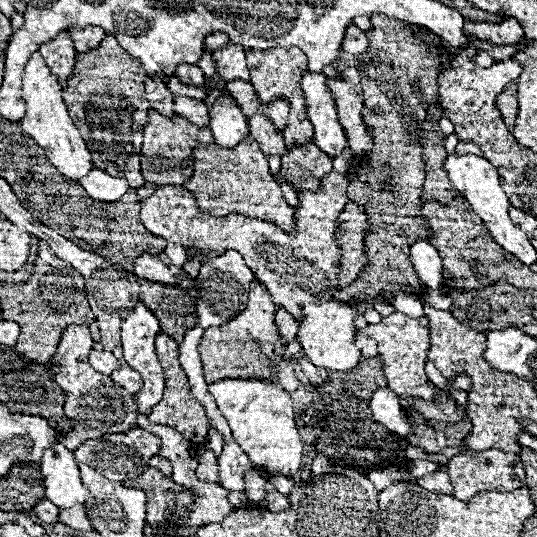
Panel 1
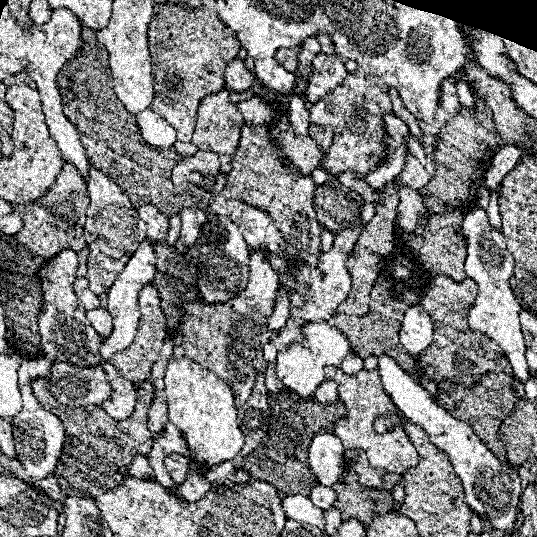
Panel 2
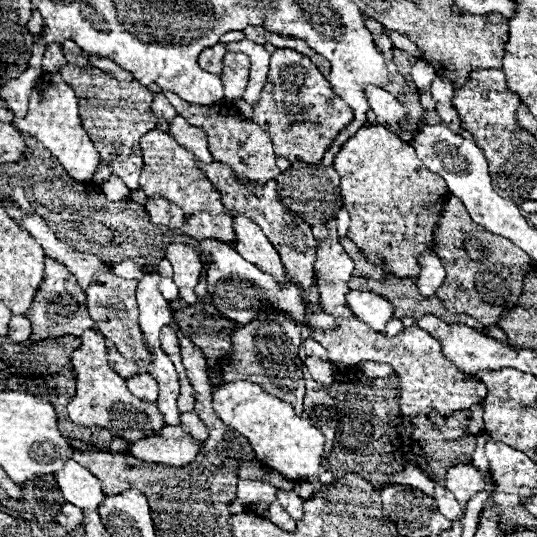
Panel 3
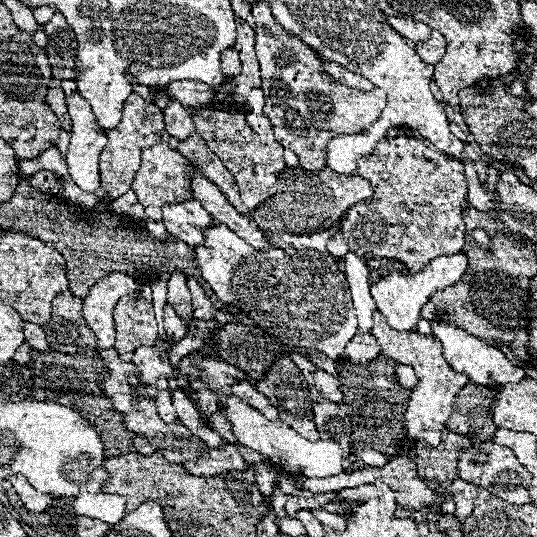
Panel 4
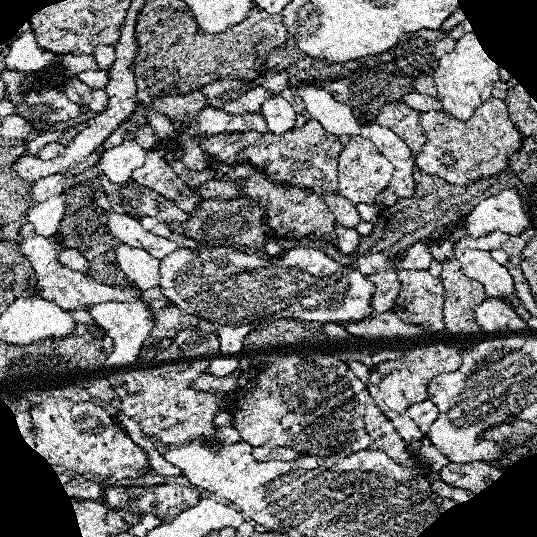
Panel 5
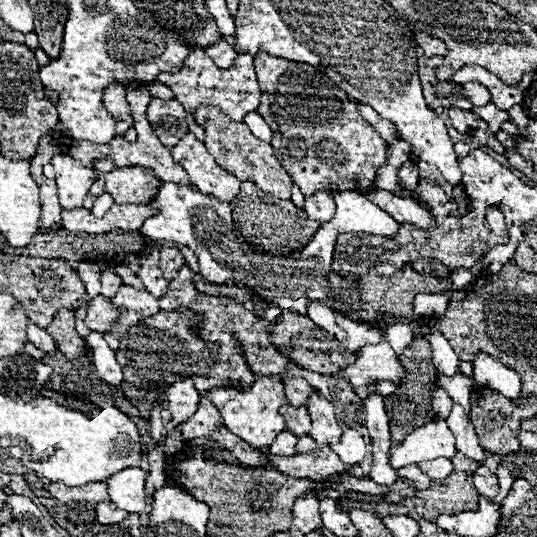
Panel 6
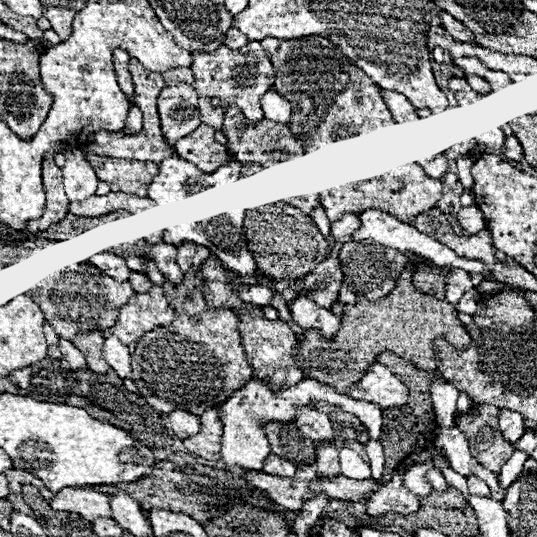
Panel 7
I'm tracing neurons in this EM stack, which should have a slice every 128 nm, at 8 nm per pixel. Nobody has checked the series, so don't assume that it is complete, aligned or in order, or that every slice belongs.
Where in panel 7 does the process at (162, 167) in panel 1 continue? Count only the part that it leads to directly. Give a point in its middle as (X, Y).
(133, 176)

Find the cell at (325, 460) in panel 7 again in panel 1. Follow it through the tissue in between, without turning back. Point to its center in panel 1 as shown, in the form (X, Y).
(249, 347)

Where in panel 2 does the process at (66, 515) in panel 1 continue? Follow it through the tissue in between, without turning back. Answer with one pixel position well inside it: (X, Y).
(1, 432)

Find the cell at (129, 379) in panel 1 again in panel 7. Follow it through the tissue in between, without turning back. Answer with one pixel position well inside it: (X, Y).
(186, 425)

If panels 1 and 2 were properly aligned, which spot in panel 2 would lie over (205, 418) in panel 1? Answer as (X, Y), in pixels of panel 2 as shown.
(151, 381)

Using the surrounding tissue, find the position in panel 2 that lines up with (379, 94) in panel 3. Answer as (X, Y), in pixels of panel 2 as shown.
(439, 152)

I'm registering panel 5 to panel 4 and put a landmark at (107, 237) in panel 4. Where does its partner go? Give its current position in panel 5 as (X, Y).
(429, 226)

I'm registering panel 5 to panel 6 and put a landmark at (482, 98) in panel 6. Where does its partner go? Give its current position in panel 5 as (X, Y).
(180, 532)

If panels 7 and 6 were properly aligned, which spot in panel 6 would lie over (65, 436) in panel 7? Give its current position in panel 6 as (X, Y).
(51, 436)

